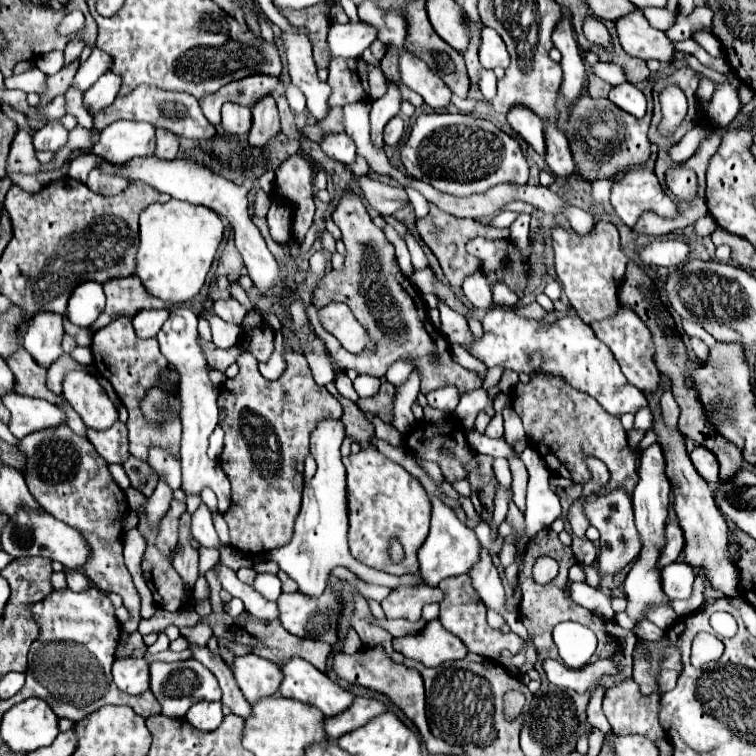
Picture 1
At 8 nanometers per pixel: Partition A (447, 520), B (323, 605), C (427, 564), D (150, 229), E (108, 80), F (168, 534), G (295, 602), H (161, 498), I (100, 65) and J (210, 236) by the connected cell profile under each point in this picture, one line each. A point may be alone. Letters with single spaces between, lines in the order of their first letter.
A C
B G
D J
E
F
H
I

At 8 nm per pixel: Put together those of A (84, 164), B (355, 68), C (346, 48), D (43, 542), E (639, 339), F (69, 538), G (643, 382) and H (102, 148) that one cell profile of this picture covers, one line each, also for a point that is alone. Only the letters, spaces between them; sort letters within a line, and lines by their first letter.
A
B
C
D F
E G
H

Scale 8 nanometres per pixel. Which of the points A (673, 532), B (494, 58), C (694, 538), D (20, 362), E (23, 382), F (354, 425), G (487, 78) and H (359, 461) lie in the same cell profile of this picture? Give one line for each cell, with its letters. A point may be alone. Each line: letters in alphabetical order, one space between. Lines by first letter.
A
B
C
D E
F
G
H

